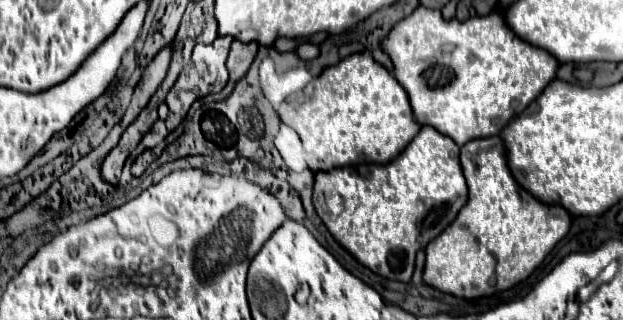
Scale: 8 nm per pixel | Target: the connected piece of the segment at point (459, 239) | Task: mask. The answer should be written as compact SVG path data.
M500 136L476 138L460 148L468 182L468 202L454 224L426 246L423 281L458 298L482 298L526 280L570 230L570 214L560 204L544 204L510 176Z

